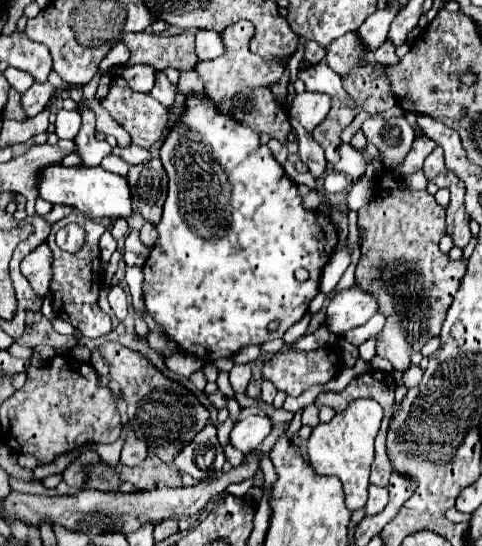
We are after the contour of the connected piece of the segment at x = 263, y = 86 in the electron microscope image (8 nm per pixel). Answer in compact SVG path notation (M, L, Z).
M240 21L234 23L232 27L226 27L224 31L220 31L220 39L224 39L224 55L220 55L220 59L200 61L196 65L196 73L204 81L206 97L216 105L218 111L238 119L238 123L250 127L256 133L268 133L280 143L286 143L292 125L288 123L284 107L280 107L276 99L272 99L270 87L272 83L280 81L280 75L284 73L284 67L288 65L290 59L284 59L284 63L264 63L260 55L250 51L248 47L250 37L252 27L248 21Z

